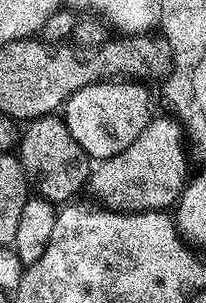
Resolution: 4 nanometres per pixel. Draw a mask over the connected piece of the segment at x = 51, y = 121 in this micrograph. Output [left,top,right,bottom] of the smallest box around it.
[16,114,92,205]

